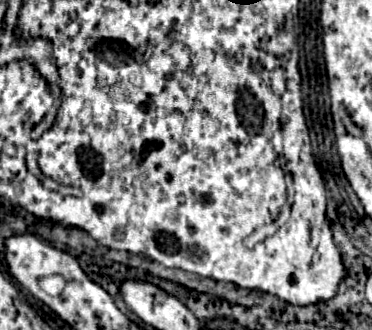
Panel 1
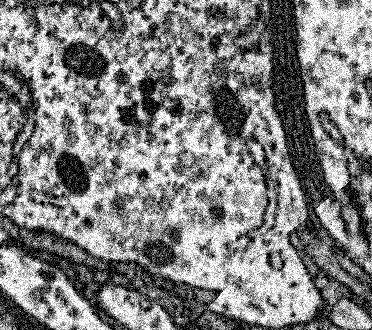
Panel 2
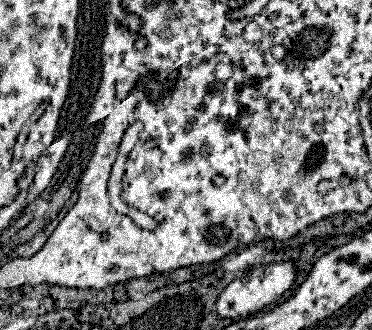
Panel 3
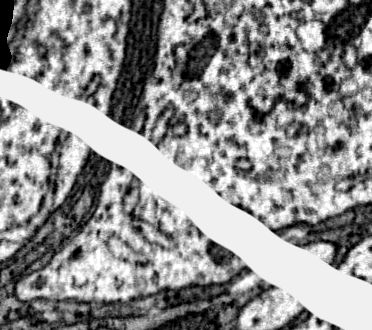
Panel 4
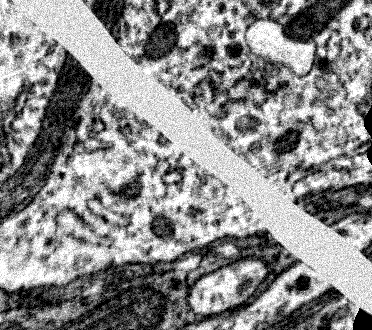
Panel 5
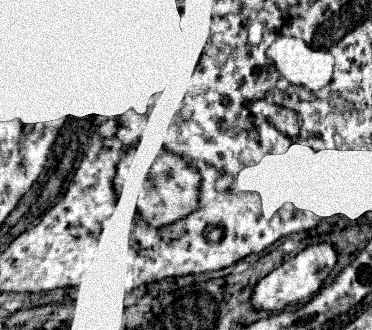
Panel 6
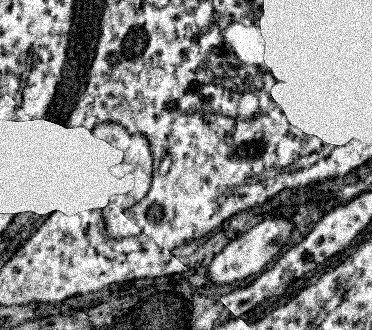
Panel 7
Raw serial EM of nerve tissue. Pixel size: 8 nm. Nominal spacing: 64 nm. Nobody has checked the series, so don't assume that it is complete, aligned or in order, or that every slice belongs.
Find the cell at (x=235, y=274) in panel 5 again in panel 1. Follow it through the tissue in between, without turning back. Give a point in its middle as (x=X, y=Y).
(x=162, y=311)

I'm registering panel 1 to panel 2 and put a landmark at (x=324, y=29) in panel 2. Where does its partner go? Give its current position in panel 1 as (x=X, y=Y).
(x=345, y=24)

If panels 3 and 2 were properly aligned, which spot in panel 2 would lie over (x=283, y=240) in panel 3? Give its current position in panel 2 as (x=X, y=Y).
(x=99, y=255)

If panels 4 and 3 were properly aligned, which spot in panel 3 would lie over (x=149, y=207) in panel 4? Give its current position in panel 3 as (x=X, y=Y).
(x=137, y=191)

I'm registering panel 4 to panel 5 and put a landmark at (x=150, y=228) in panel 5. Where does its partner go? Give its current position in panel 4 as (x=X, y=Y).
(x=205, y=250)

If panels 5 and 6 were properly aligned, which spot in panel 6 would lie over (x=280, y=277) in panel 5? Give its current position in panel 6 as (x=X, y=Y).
(x=341, y=270)

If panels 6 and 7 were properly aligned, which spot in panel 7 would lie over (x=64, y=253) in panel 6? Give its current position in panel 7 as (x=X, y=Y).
(x=64, y=263)

